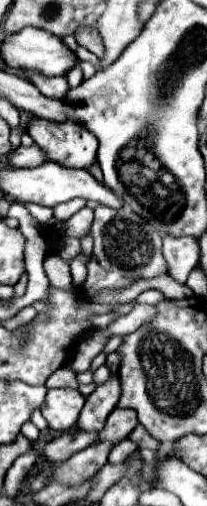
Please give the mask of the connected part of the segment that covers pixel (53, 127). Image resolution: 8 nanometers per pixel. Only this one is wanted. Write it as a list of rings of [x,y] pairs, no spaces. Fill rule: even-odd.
[[[32,117],[26,125],[26,133],[34,139],[38,147],[48,155],[48,159],[74,167],[86,169],[96,161],[98,139],[82,123],[74,121],[48,121]]]

